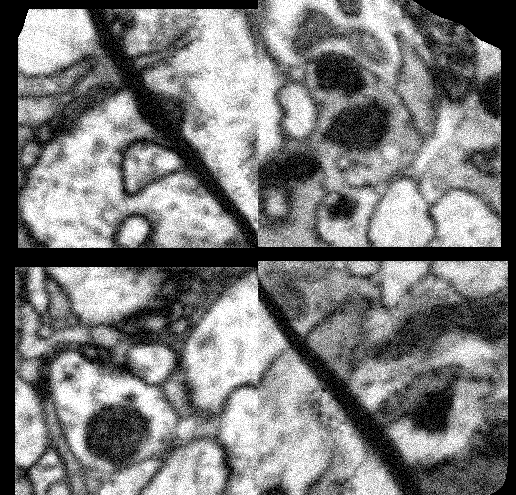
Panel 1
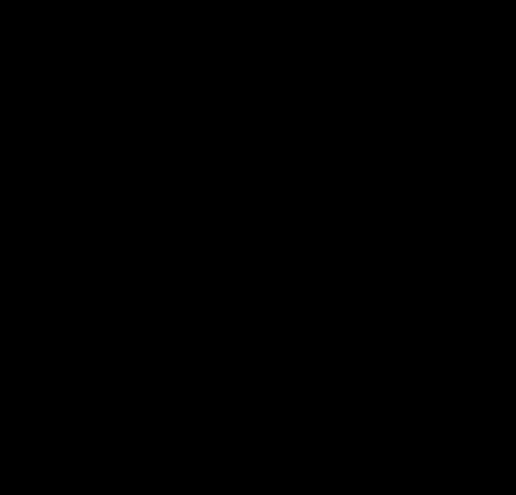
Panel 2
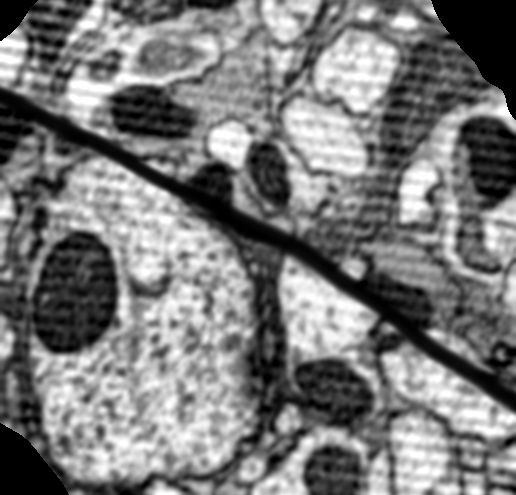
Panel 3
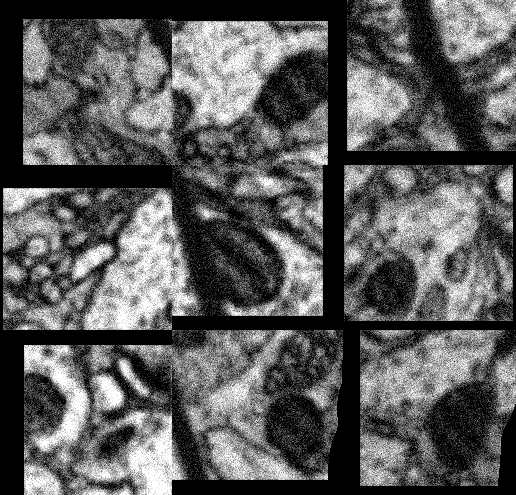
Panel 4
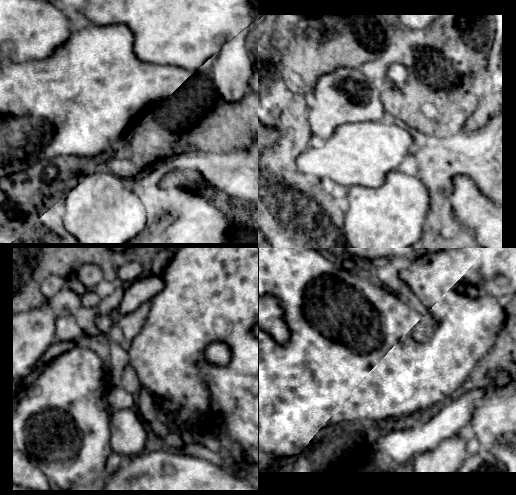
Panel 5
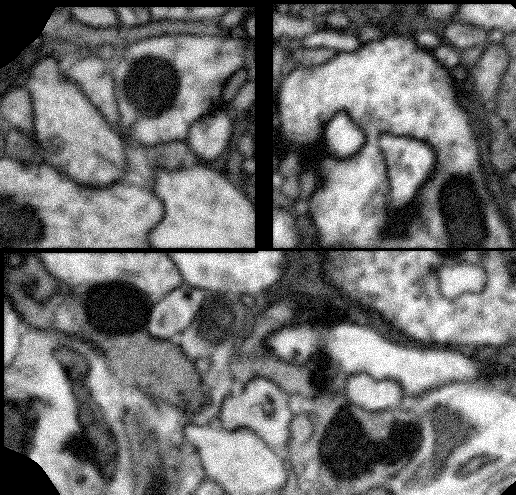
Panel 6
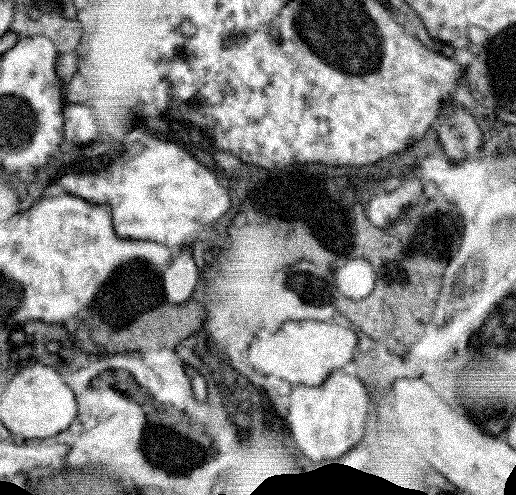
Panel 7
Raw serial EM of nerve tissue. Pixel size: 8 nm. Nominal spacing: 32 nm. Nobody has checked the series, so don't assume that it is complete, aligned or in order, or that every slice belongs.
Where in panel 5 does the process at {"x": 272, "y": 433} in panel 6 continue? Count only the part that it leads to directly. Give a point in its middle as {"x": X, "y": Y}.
{"x": 347, "y": 96}

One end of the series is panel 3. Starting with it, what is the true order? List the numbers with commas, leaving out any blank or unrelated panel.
3, 7, 4, 5, 1, 6

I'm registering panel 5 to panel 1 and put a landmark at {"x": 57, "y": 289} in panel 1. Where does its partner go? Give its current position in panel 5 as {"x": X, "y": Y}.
{"x": 146, "y": 314}

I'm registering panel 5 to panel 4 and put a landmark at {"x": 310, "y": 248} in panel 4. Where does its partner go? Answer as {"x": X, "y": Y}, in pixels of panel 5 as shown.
{"x": 409, "y": 309}

